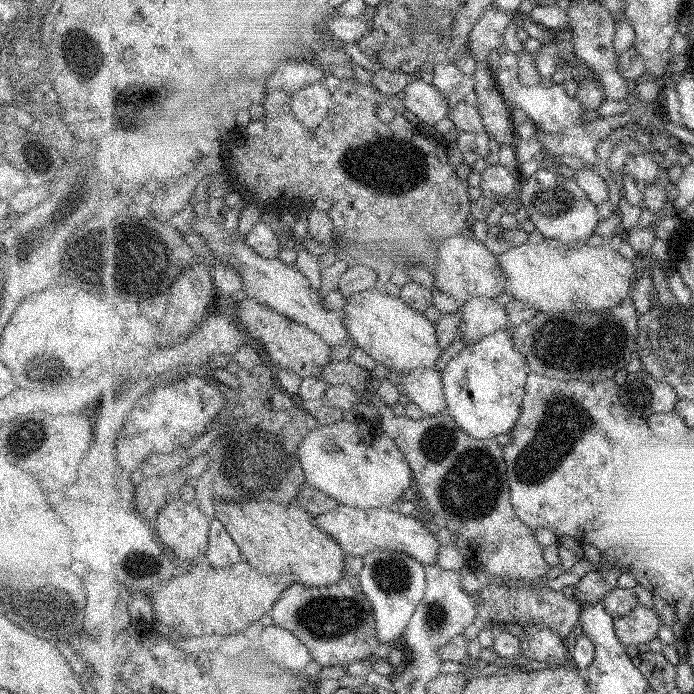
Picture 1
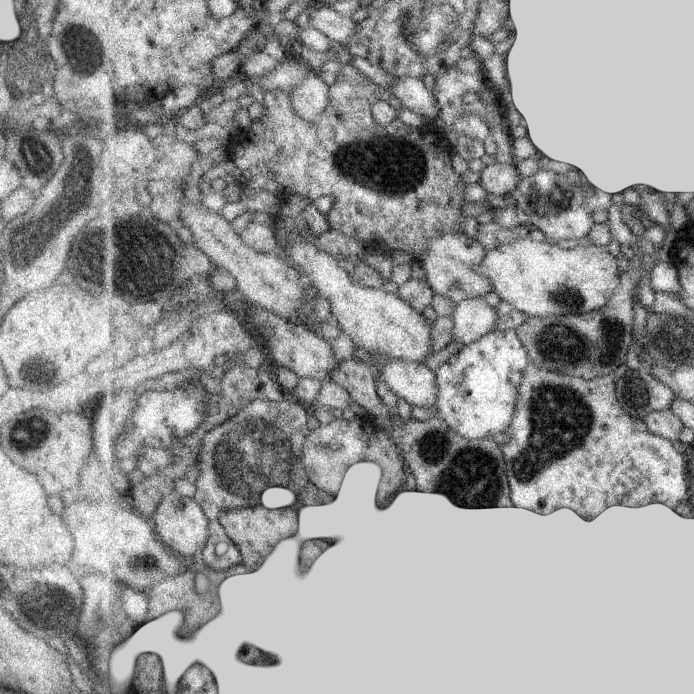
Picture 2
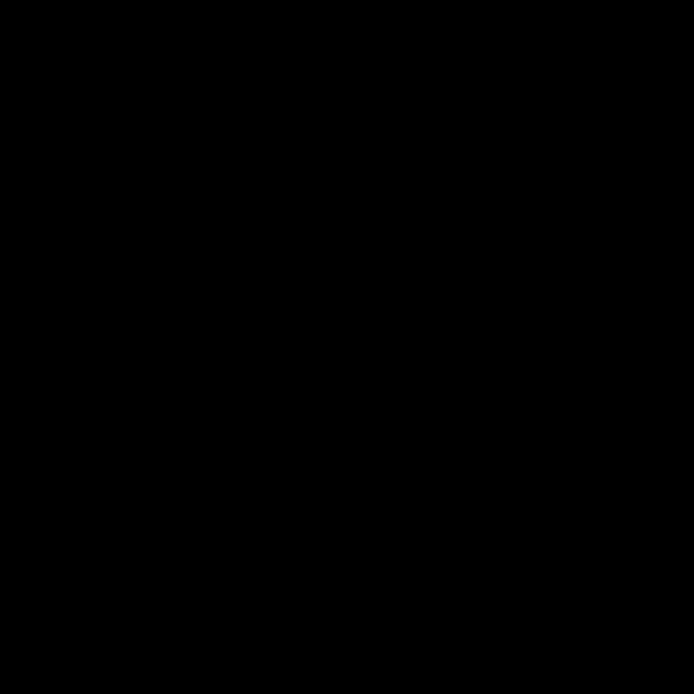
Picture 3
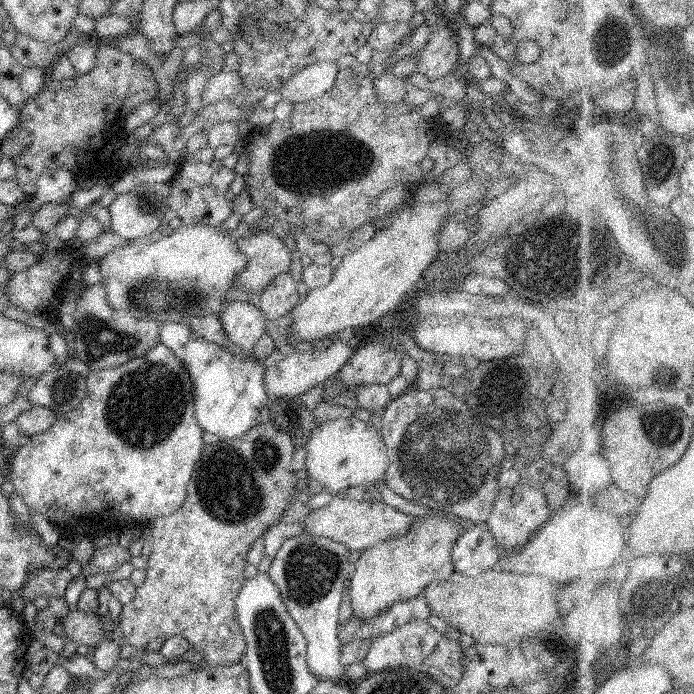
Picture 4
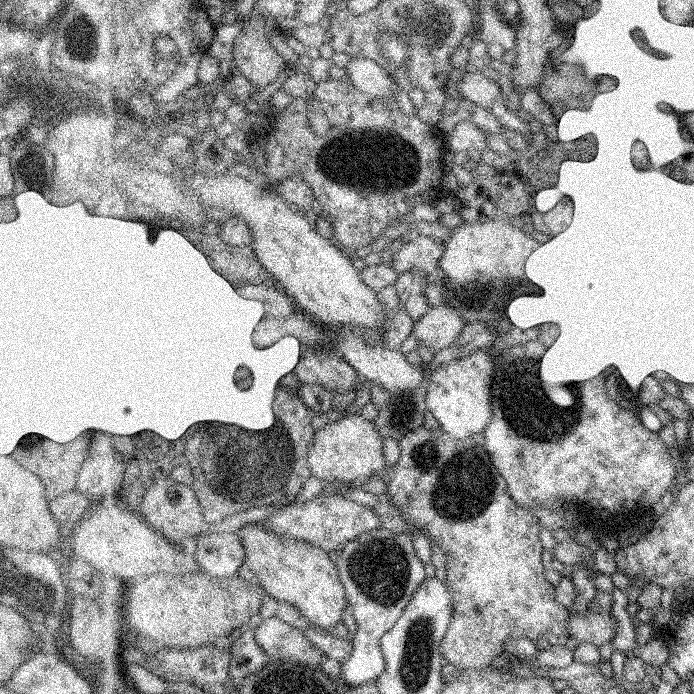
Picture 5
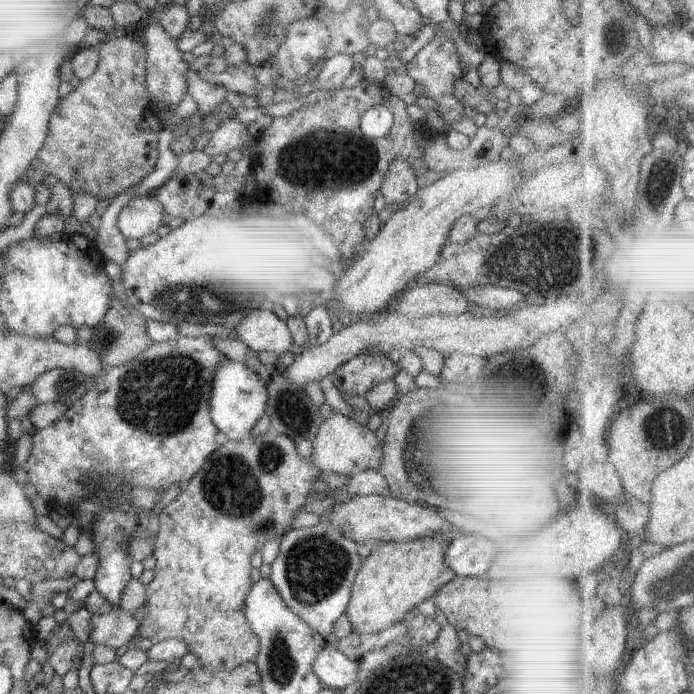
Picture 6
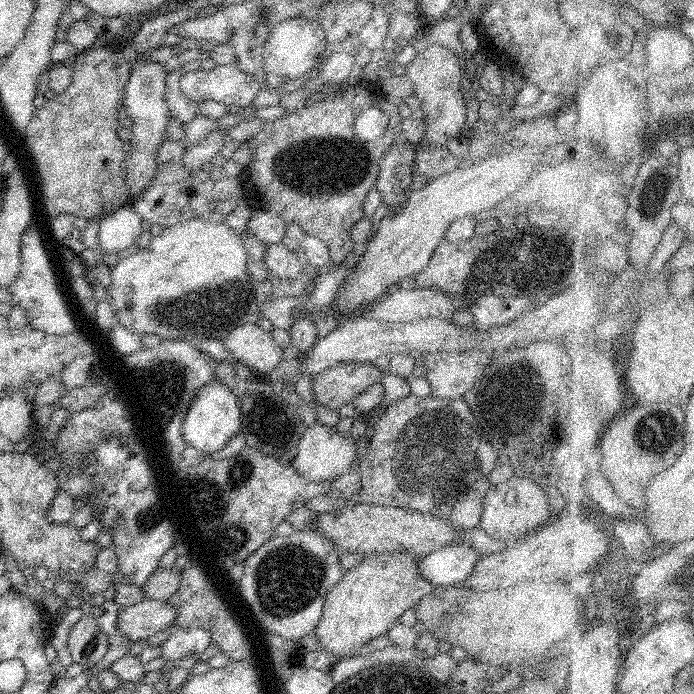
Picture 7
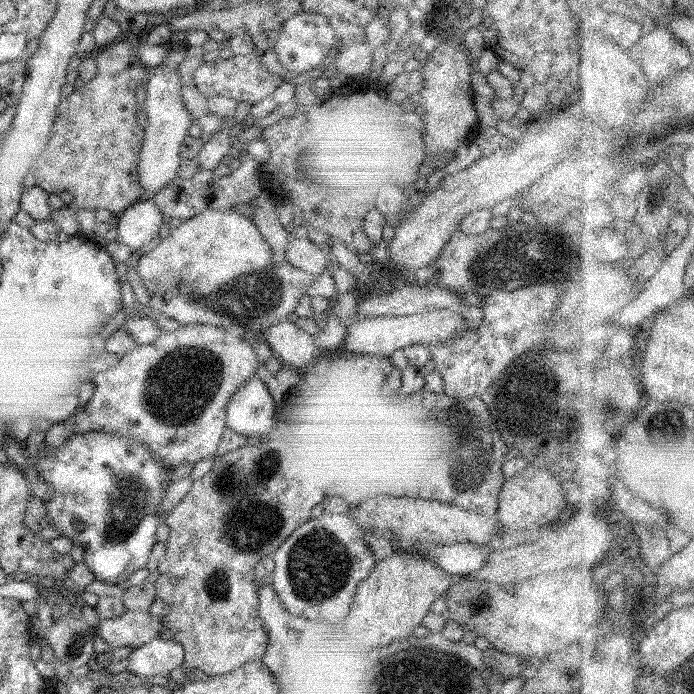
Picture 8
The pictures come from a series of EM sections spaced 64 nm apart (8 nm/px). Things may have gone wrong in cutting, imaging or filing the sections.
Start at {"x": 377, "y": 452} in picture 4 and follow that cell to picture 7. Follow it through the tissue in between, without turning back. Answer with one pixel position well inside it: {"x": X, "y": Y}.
{"x": 324, "y": 456}

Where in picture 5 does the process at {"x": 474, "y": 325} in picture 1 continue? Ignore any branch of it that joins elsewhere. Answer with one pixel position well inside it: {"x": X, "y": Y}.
{"x": 439, "y": 327}

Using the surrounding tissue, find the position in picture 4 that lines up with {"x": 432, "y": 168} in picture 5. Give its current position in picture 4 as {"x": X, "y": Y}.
{"x": 261, "y": 168}

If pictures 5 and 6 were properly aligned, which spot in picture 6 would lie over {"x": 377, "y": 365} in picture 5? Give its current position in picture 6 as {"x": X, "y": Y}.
{"x": 316, "y": 365}

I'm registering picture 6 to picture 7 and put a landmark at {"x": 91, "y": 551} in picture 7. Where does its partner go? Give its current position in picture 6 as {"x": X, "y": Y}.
{"x": 68, "y": 561}

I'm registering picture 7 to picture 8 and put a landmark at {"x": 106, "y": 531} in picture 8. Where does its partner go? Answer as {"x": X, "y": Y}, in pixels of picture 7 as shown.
{"x": 136, "y": 517}

